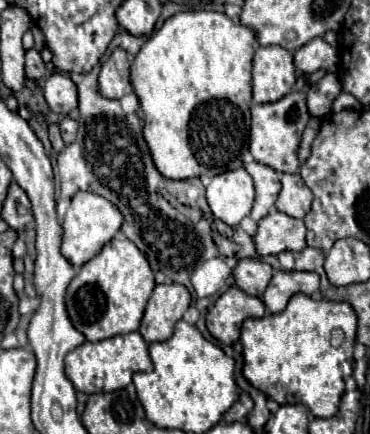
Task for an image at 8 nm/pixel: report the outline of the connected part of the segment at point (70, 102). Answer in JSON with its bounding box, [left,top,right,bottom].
[42,73,78,115]

